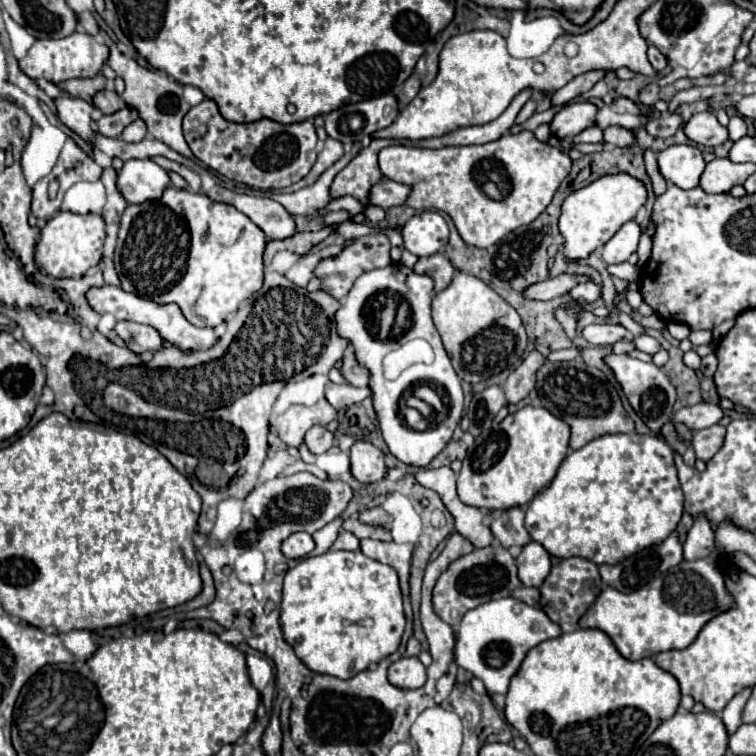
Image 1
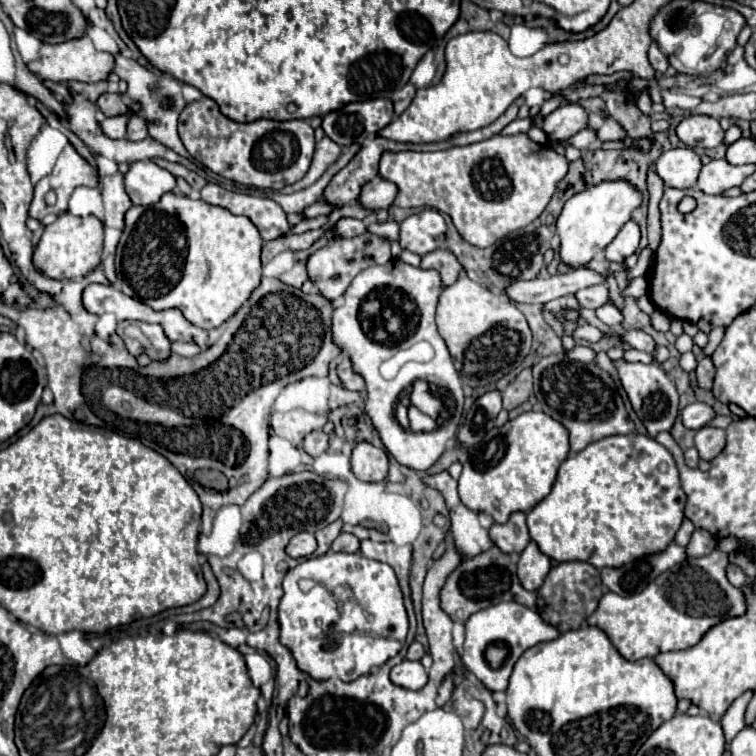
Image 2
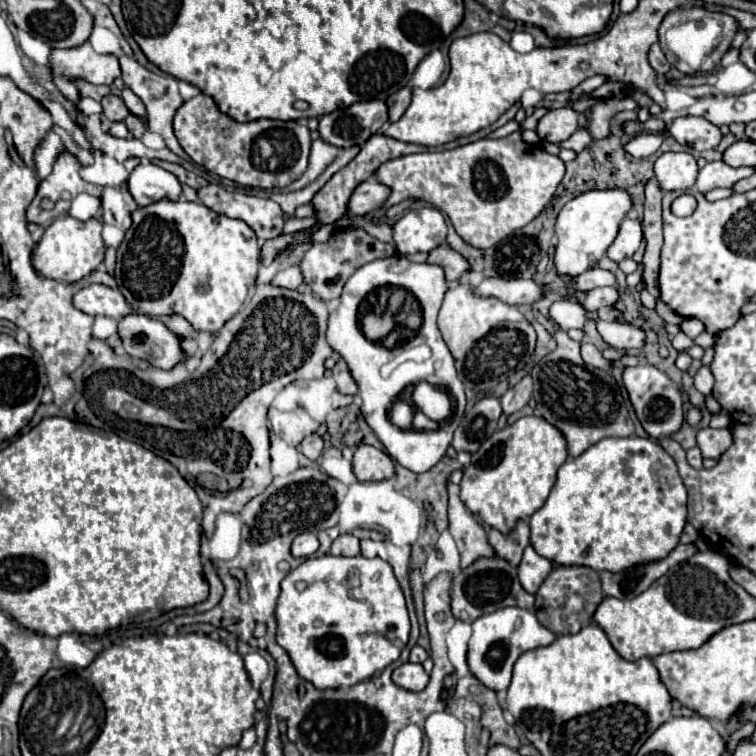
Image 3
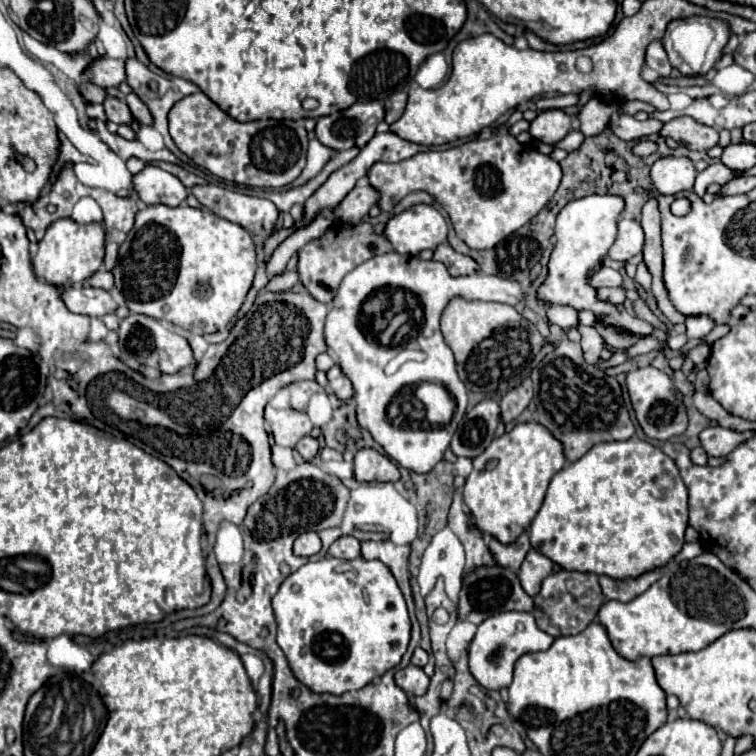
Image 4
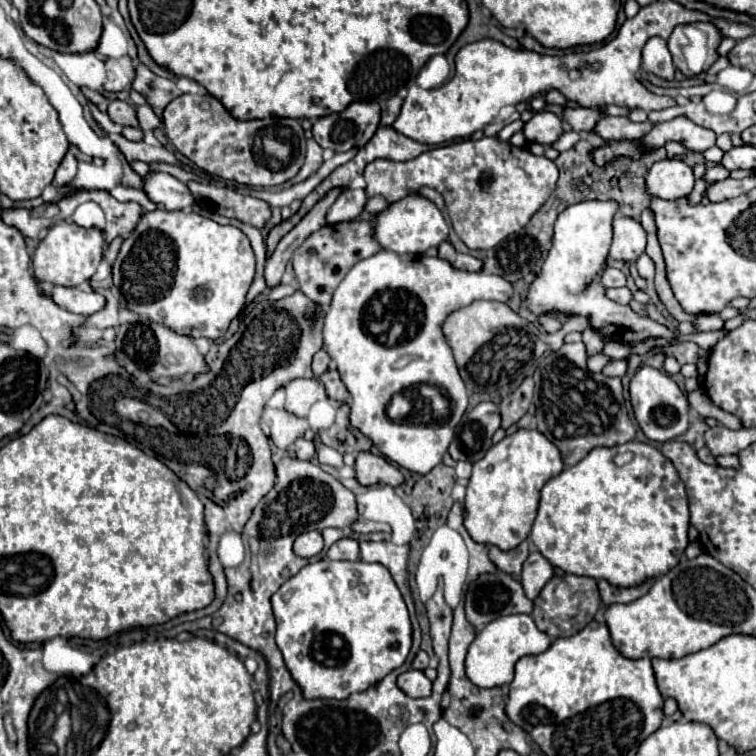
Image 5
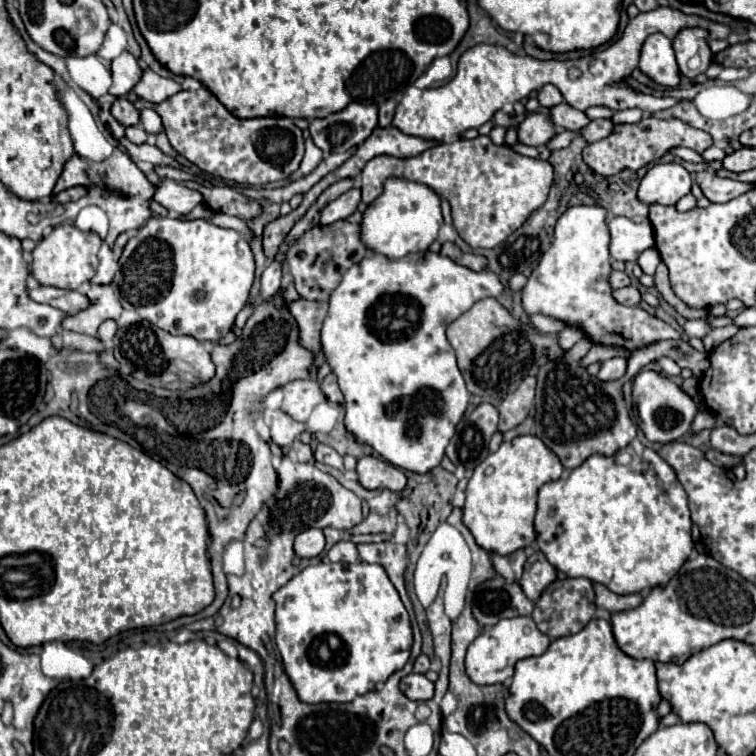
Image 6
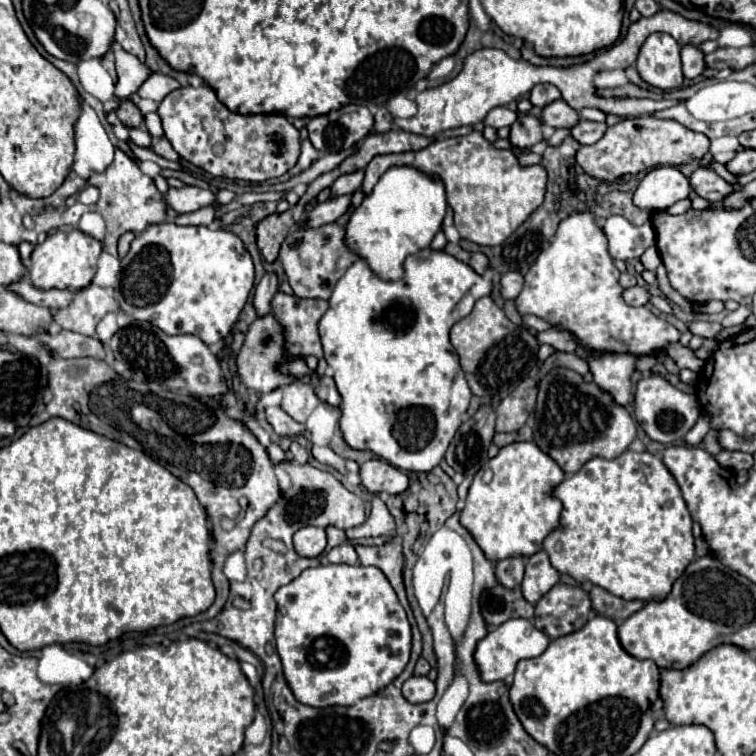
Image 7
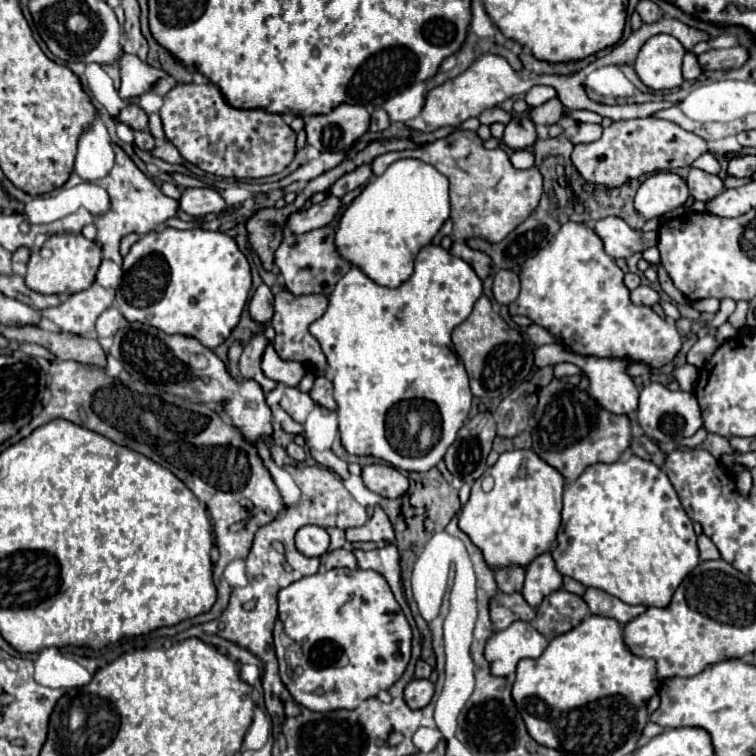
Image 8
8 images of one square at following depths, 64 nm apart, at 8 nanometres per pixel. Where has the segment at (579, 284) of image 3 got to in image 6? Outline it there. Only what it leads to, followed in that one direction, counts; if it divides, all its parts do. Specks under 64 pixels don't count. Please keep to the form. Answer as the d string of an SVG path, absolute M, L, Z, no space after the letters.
M616 270L610 272L608 280L610 280L610 286L612 286L612 288L624 288L624 286L630 284L628 274L626 274L626 272L616 272Z

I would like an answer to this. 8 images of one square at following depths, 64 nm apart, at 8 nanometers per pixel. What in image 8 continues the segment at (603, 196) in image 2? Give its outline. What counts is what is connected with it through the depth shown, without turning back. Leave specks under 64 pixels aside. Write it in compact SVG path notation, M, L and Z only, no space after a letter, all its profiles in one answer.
M566 222L548 248L526 260L520 272L520 296L510 304L510 314L532 318L576 354L628 358L658 368L676 356L682 336L674 322L660 318L648 306L632 304L622 278L624 272L604 252L594 228L584 222Z

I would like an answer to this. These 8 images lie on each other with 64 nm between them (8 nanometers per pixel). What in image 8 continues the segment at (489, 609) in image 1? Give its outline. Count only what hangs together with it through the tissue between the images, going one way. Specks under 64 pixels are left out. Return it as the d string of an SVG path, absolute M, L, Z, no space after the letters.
M516 620L486 640L484 656L490 664L490 674L506 678L516 672L516 664L522 658L538 658L546 646L548 640L530 622Z

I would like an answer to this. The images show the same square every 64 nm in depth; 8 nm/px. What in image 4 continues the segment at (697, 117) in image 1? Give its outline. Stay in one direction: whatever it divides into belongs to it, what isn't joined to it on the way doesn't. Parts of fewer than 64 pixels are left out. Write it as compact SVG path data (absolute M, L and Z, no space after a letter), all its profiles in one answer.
M680 116L664 124L662 132L664 138L674 138L678 144L684 144L690 150L710 150L718 144L718 132L706 124L698 124L690 116Z

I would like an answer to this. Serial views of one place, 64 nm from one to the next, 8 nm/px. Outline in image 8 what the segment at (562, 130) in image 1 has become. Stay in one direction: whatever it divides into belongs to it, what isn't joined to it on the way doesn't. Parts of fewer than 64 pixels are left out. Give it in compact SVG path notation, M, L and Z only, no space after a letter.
M518 116L514 118L504 132L504 144L512 150L524 150L524 148L532 148L534 142L538 140L536 134L536 126L528 116Z

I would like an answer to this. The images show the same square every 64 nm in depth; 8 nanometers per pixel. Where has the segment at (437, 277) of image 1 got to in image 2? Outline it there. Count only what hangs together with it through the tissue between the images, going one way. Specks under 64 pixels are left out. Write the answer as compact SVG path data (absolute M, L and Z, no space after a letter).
M434 250L430 254L426 254L420 262L420 268L432 268L436 272L440 272L442 278L442 286L450 286L458 280L458 274L462 272L460 262L456 260L456 256L448 250Z

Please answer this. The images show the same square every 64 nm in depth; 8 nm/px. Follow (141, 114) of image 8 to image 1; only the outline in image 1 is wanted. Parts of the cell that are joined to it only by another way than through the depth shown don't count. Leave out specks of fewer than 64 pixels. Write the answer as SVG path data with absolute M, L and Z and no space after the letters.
M106 88L94 94L92 104L94 104L96 108L100 108L102 114L114 114L114 112L126 108L126 102L124 102L116 92L110 92L110 90L106 90Z

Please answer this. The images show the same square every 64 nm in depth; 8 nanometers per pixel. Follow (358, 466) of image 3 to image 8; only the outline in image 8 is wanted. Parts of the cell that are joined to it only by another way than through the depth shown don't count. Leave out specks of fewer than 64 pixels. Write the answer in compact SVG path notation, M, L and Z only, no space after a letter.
M388 464L362 466L364 486L380 496L398 498L408 490L408 478Z

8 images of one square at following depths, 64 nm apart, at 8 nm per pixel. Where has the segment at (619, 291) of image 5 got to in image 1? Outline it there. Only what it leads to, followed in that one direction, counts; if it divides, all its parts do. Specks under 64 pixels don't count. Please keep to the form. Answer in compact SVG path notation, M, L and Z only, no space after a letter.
M586 282L586 284L576 284L570 292L572 298L580 300L580 302L596 302L600 298L600 286L596 286L594 282Z

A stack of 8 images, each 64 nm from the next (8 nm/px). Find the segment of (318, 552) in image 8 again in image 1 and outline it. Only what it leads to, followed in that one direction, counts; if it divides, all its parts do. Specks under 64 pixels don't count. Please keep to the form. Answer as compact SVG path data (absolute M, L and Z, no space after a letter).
M294 532L282 542L282 554L286 558L294 558L294 560L308 556L312 552L312 548L314 548L314 540L308 532Z

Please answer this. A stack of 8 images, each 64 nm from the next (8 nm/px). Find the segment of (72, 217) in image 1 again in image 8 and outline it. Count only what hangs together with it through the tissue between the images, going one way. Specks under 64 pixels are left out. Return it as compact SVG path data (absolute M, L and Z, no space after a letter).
M52 234L44 248L50 250L50 256L44 258L40 250L30 254L26 284L40 294L74 294L86 290L96 276L96 270L102 262L102 250L96 242L84 238L82 234Z

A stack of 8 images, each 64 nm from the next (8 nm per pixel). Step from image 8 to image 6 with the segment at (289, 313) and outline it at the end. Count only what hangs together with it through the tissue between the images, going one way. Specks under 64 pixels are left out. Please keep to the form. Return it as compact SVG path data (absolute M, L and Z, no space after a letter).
M298 300L290 304L290 312L294 314L300 328L300 344L312 352L320 350L320 328L326 310L328 310L326 302Z

